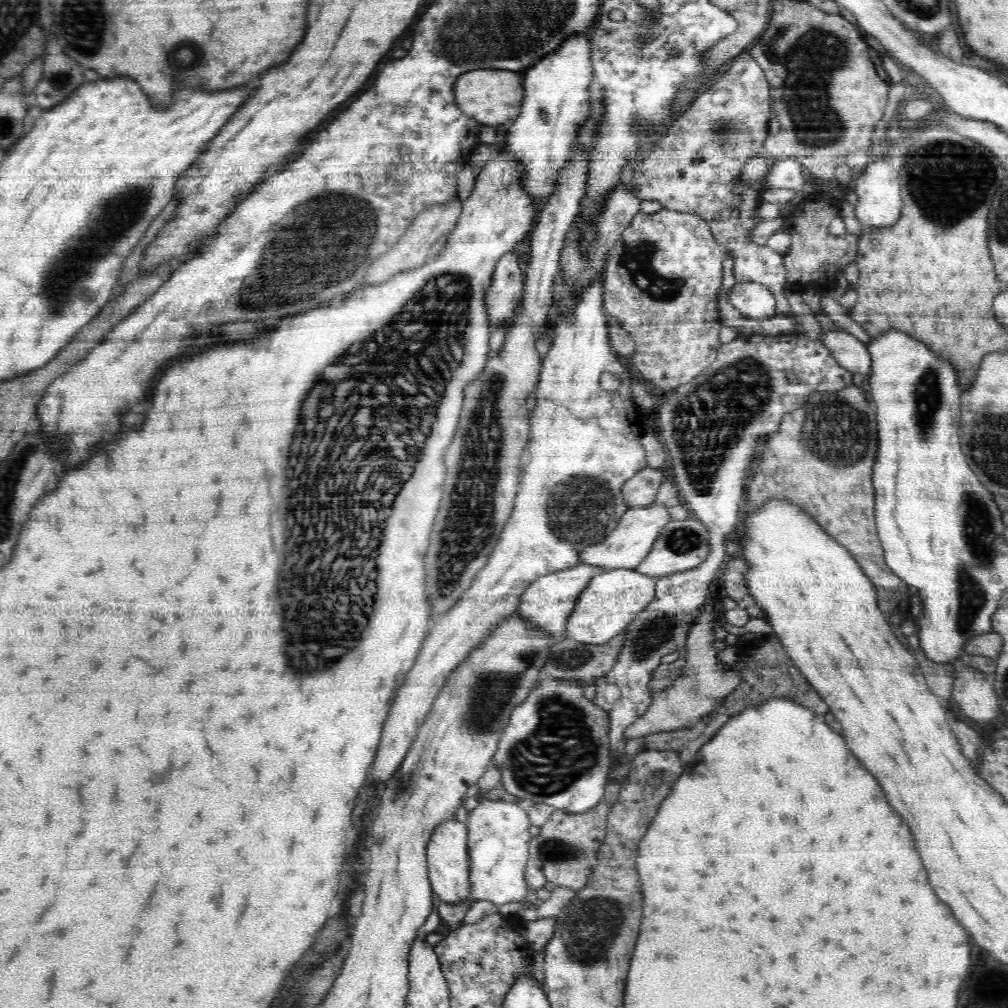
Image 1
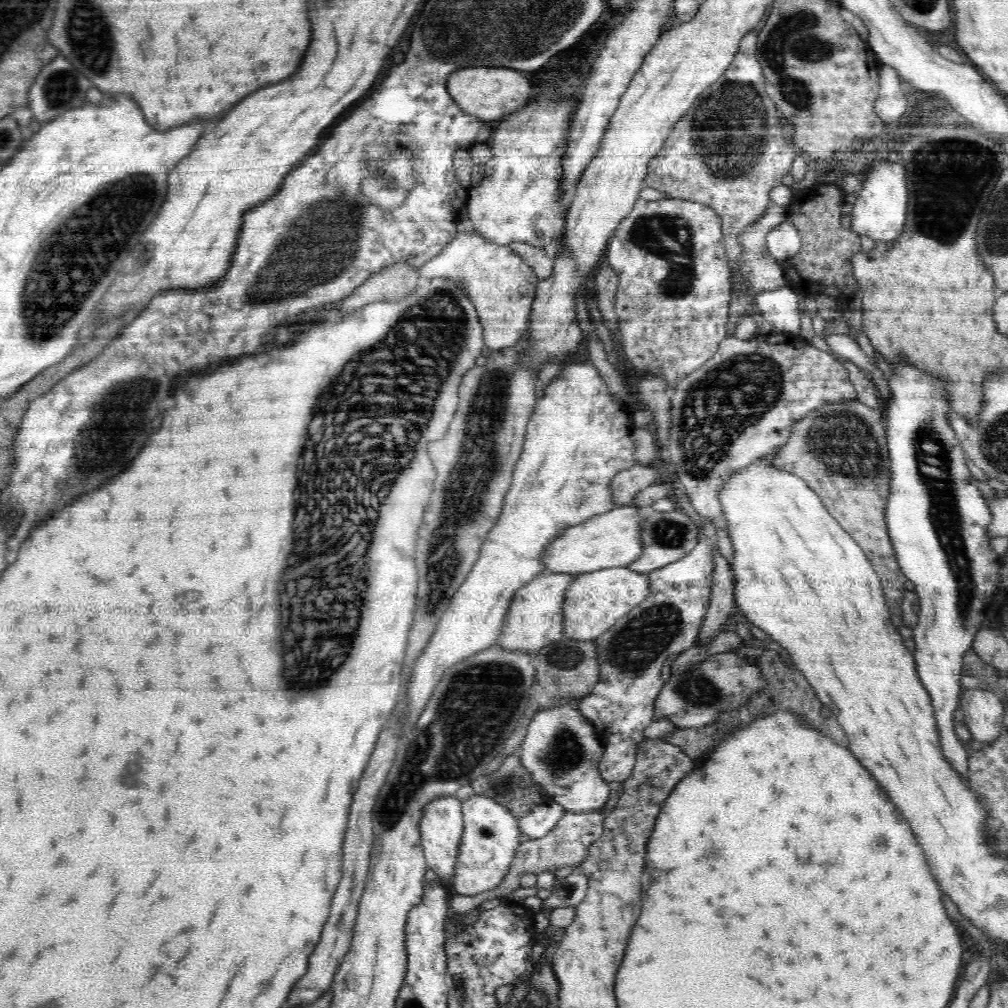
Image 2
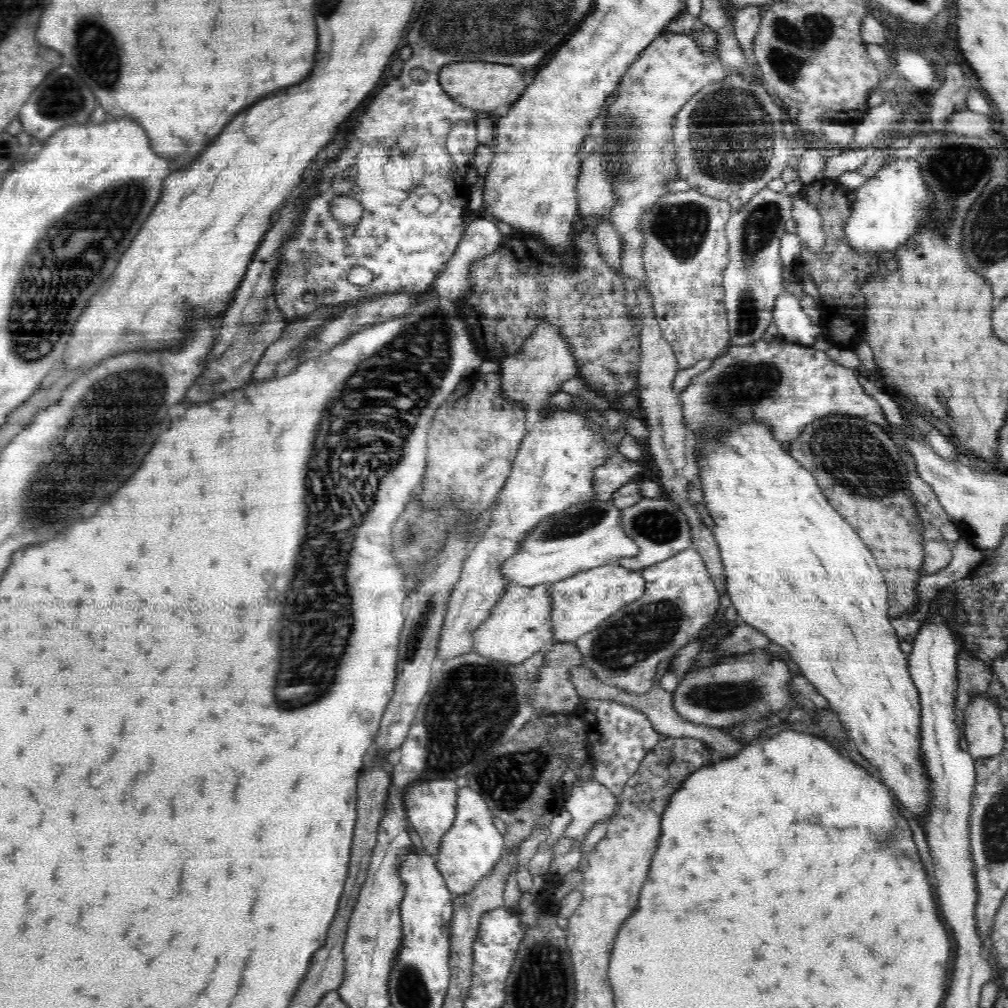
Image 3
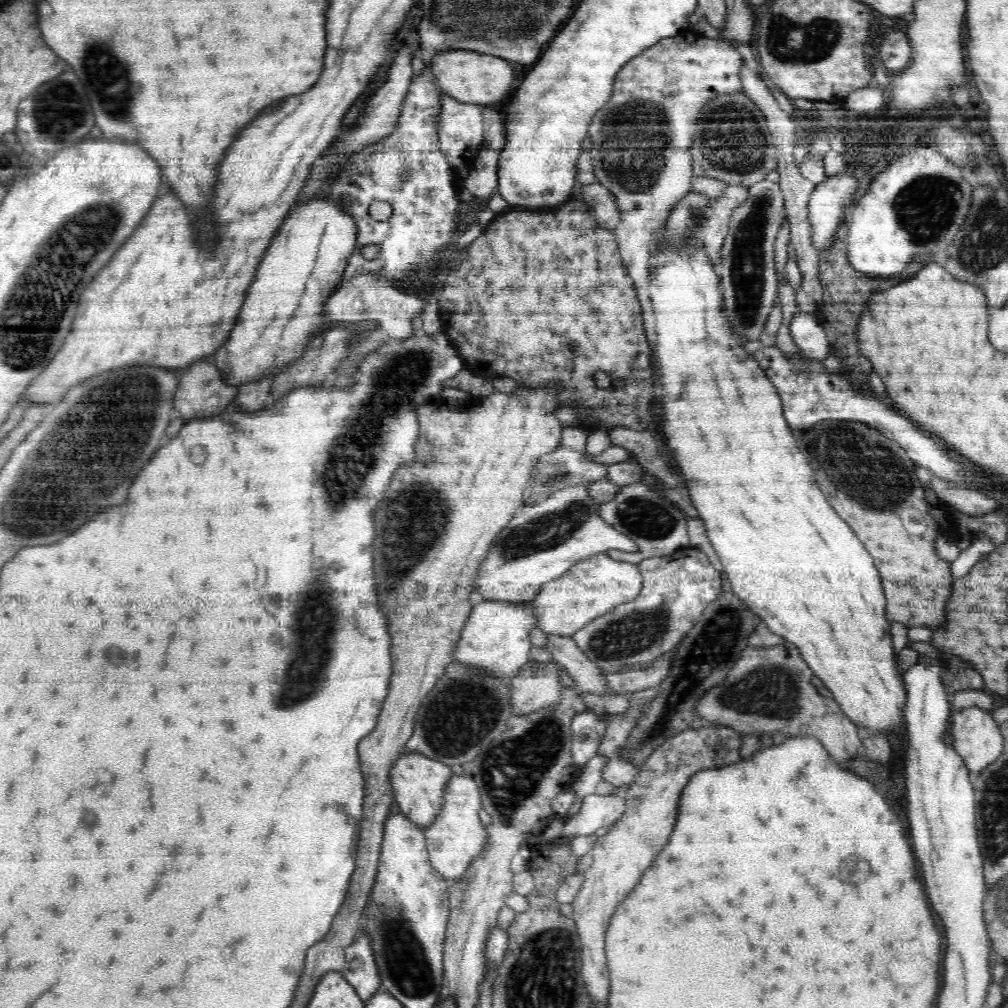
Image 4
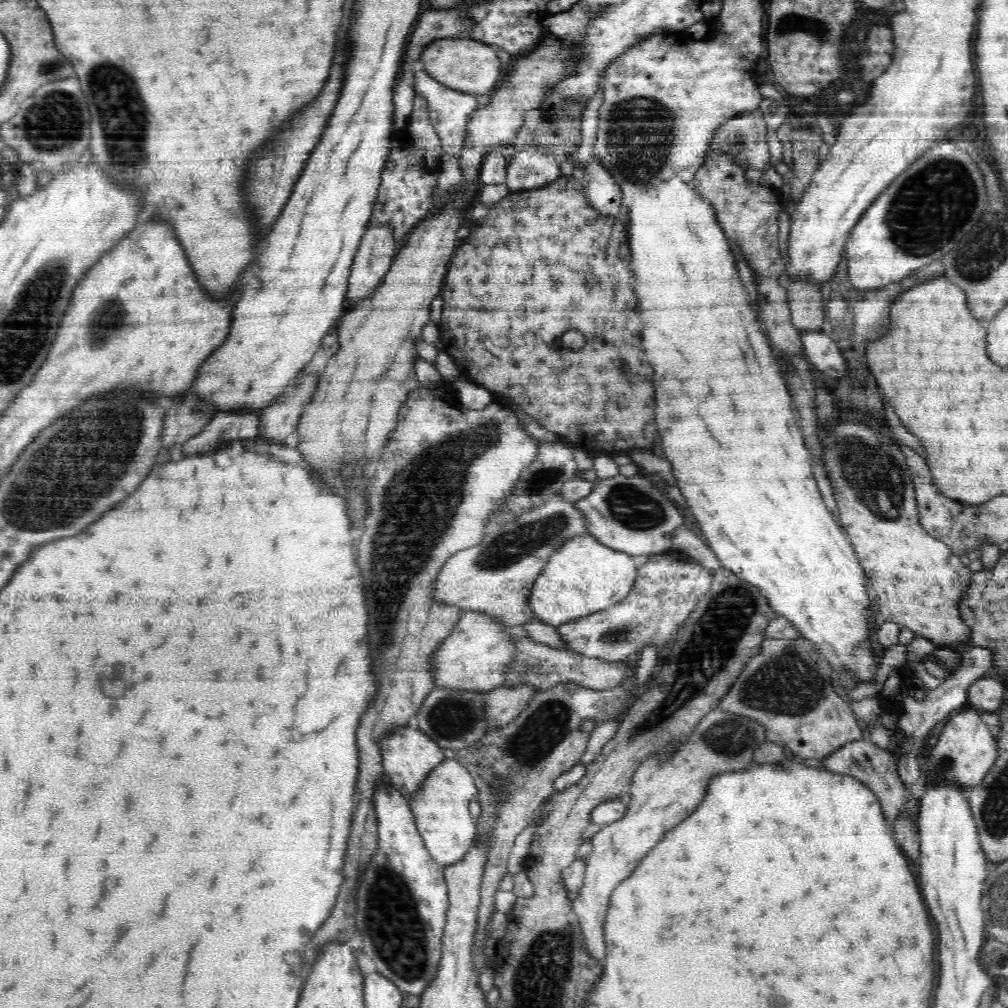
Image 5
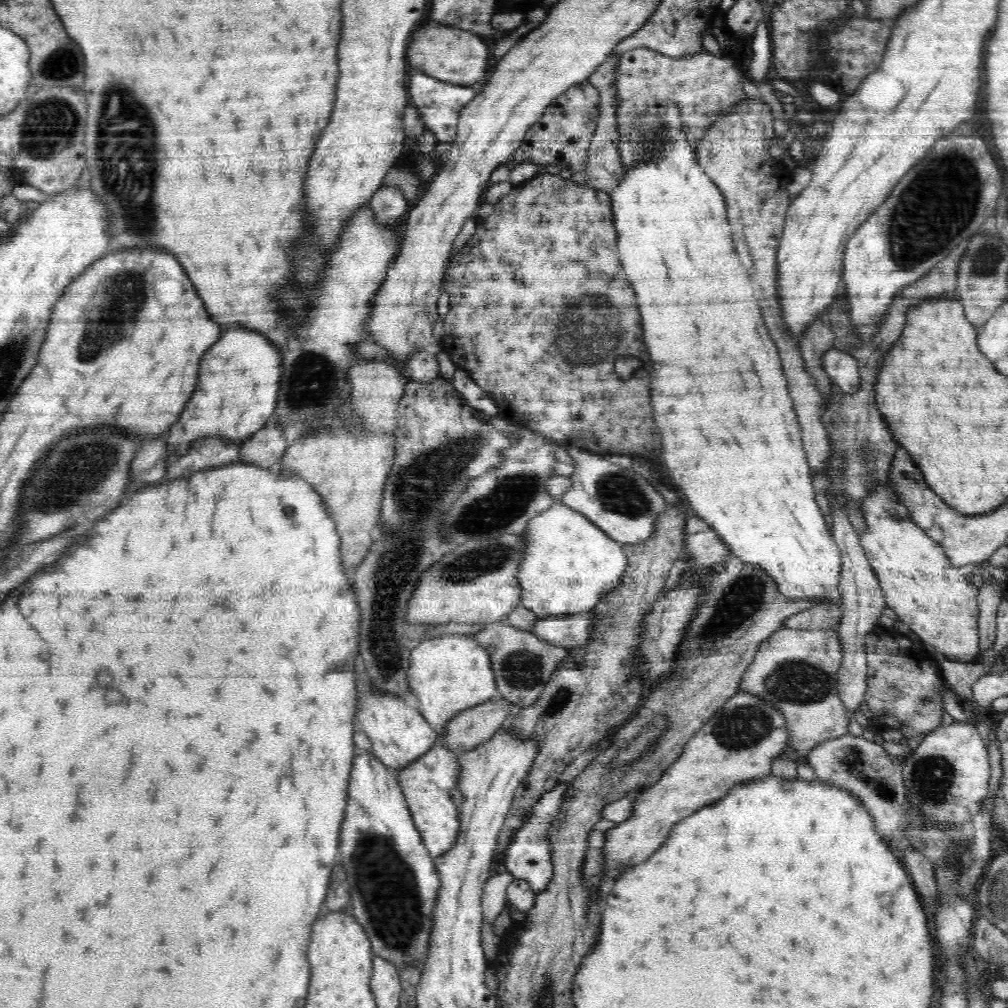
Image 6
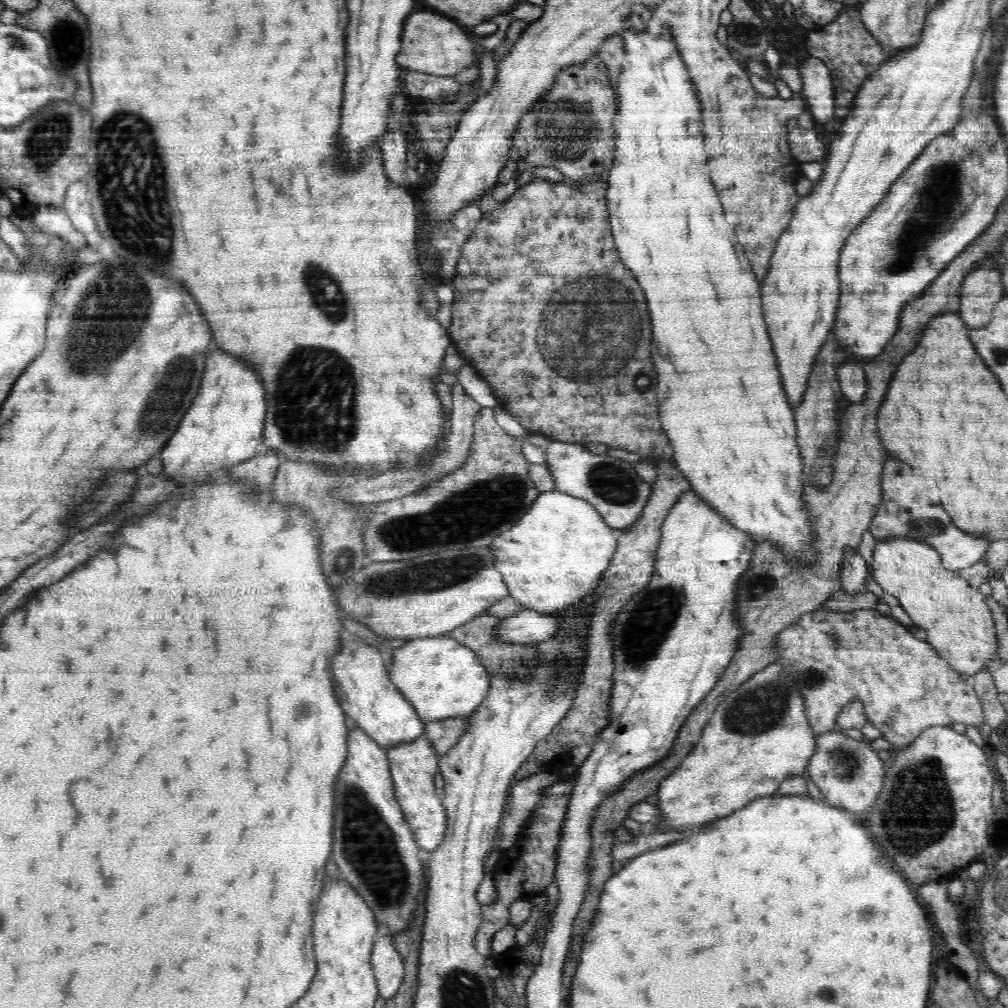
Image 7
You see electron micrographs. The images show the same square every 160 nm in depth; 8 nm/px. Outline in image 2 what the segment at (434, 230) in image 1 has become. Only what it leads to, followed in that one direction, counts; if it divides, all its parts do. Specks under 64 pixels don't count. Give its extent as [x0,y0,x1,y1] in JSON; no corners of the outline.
[342,264,419,312]

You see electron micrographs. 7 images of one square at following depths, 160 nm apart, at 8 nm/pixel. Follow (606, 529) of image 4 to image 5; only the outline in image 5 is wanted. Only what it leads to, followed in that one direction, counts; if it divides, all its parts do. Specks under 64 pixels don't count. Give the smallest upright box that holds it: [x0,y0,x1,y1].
[433,496,589,627]

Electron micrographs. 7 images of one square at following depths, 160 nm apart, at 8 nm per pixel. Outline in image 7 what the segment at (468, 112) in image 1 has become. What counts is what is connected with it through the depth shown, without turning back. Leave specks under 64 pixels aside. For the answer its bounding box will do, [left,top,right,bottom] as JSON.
[396,10,477,77]

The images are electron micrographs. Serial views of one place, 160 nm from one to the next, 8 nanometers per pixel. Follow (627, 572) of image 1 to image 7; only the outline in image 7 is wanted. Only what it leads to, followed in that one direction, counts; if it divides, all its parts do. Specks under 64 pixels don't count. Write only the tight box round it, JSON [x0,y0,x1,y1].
[489,492,622,614]

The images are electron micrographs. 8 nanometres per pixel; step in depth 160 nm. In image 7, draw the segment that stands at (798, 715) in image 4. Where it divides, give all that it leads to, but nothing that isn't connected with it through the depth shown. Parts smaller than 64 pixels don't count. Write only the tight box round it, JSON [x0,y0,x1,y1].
[772,607,985,749]

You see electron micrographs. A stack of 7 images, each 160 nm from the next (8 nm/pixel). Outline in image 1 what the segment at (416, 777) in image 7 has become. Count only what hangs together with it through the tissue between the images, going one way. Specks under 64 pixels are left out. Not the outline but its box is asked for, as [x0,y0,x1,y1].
[468,800,532,906]

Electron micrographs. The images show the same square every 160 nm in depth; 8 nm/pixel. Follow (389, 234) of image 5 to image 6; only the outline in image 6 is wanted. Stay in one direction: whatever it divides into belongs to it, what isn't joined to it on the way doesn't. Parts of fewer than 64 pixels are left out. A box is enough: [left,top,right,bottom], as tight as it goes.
[369,184,408,227]

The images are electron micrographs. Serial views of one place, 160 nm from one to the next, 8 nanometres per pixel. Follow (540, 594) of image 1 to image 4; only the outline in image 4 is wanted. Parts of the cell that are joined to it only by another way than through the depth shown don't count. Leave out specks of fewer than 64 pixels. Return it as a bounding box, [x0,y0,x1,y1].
[453,599,539,679]

